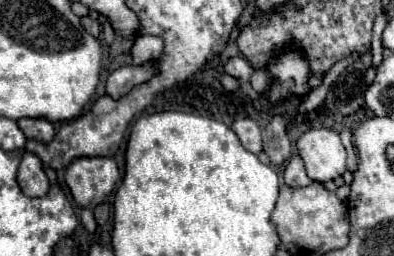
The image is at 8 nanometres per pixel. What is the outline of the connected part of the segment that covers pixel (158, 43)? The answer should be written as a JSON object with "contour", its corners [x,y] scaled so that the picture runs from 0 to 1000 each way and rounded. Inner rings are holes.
{"contour":[[[353,141],[338,172],[338,250],[368,250],[398,234],[414,203],[414,148],[404,141]]]}

